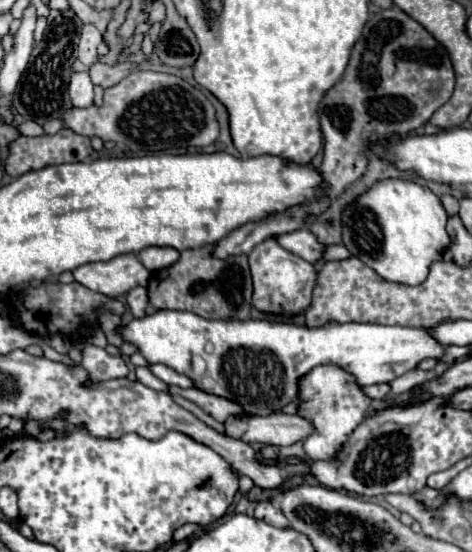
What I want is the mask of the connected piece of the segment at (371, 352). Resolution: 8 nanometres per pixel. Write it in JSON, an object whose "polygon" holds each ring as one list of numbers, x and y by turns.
{"polygon":[[156,311,152,315,128,321,128,325,120,325,116,331,126,343,136,345,148,363,164,363,176,369,178,373,188,375,194,387,240,403,248,415,270,415,286,403,292,403,298,393,298,377,306,375,312,367,322,363,340,365,356,377,358,385,368,387,374,383,394,381,396,377,416,369,422,359,440,361,446,353,446,345,438,345,438,341,434,341,434,335,428,329,412,329,402,325,388,327,372,323,328,323,324,327,310,329,254,319,208,321,190,311]]}

